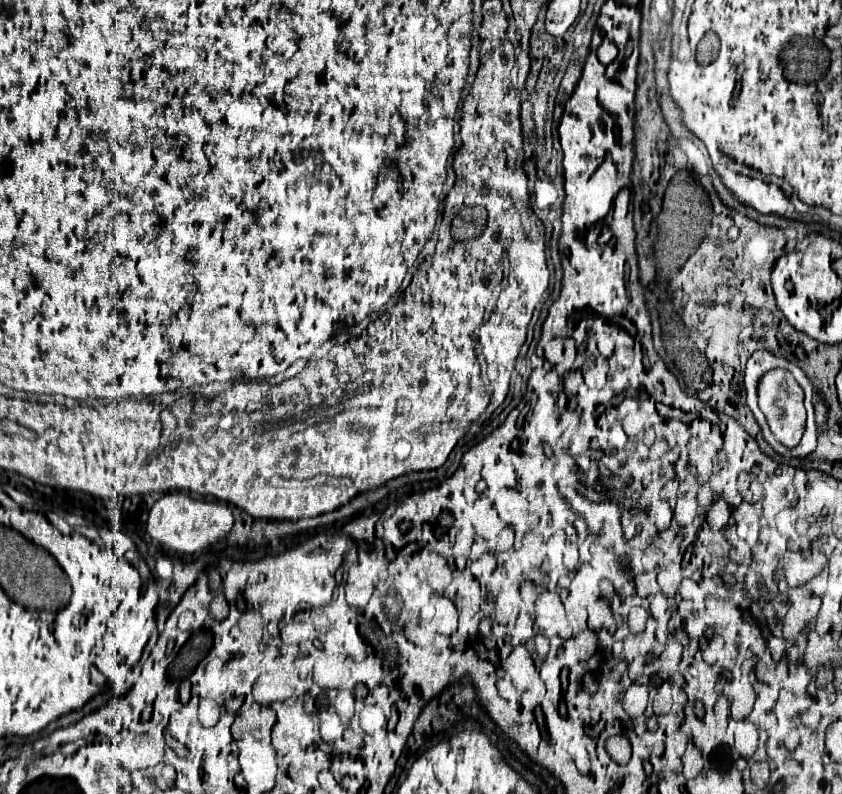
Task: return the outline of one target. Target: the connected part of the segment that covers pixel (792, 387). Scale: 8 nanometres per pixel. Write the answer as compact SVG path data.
M771 370L760 381L760 407L766 413L772 435L786 447L794 447L802 439L804 423L806 423L806 411L804 411L802 401L804 401L804 393L802 393L800 385L794 381L794 377L788 371Z

